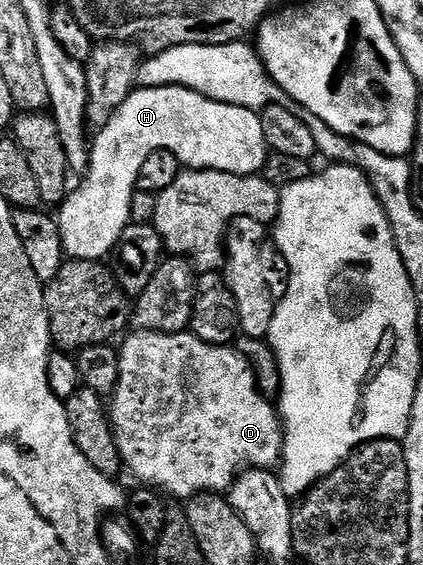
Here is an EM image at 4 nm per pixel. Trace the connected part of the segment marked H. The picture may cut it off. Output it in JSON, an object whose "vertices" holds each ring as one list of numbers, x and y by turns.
{"vertices":[[176,86,139,87,97,131,98,137,92,140,90,171,56,212,65,255,76,260,105,261,106,255,117,249,126,225,131,223,132,198,140,166,148,154,163,148,176,154,179,165,191,169,256,176,263,171,268,153,262,118,255,109,216,102]]}

